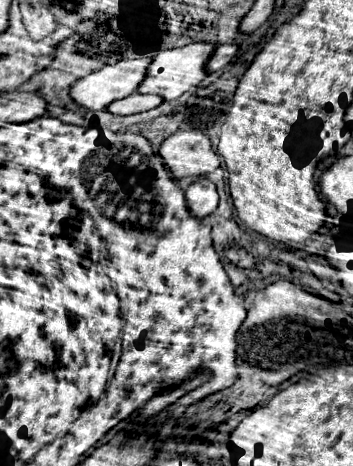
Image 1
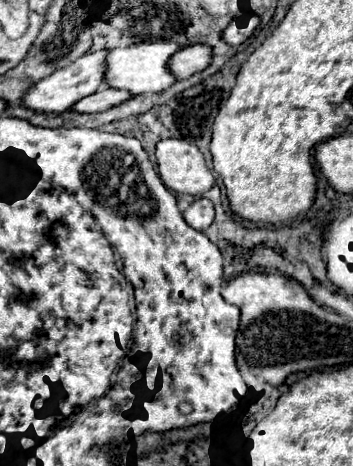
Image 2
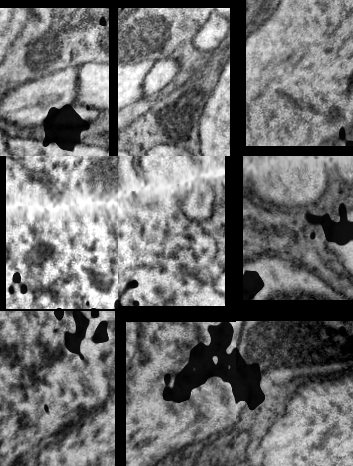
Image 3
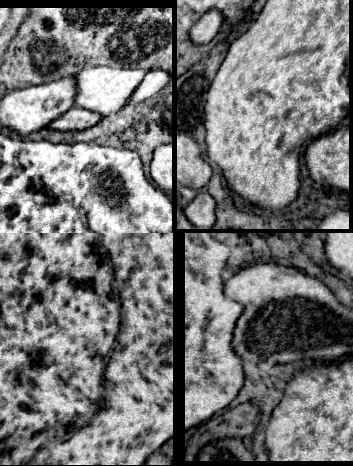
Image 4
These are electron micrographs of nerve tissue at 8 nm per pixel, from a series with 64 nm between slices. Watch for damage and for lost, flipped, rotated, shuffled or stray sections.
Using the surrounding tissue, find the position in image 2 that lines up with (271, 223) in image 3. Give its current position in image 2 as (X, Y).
(253, 235)

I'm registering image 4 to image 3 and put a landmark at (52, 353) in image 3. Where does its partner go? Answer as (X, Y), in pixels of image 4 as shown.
(42, 355)

